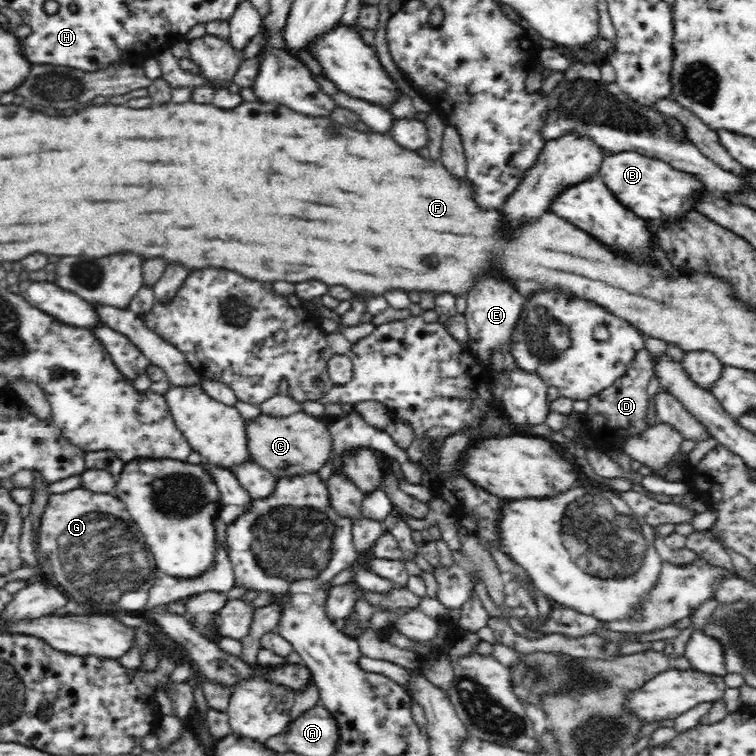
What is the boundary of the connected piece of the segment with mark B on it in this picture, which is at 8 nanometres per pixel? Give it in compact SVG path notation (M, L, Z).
M629 150L606 153L598 165L597 175L620 204L651 222L654 228L667 217L676 216L683 209L693 207L696 192L702 189L697 180L674 170L667 162Z

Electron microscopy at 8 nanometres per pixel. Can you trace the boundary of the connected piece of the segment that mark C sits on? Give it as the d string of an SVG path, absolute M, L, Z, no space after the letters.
M260 412L254 418L245 420L244 433L246 433L246 449L249 456L274 478L320 470L327 462L330 448L333 446L326 424L306 412L292 412L288 416Z

